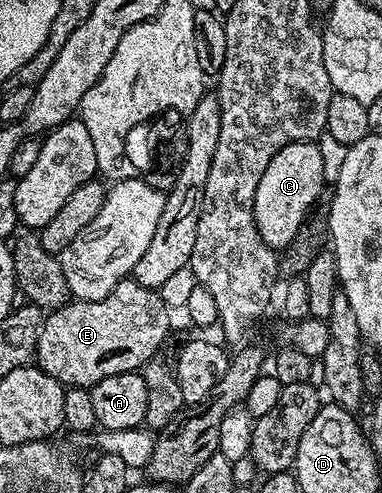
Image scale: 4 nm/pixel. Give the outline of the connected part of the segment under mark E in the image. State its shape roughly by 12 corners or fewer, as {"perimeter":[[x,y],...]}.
{"perimeter":[[126,278],[44,317],[36,367],[92,389],[162,351],[169,308]]}

